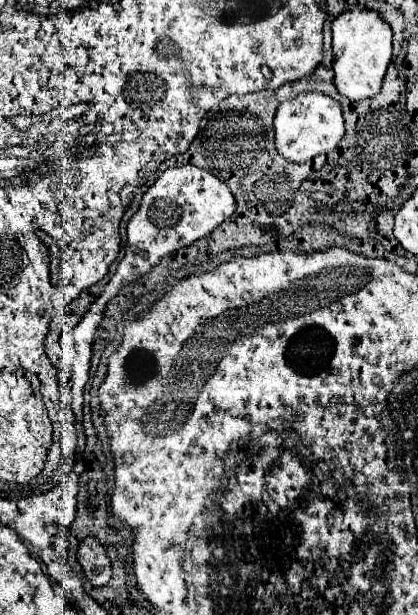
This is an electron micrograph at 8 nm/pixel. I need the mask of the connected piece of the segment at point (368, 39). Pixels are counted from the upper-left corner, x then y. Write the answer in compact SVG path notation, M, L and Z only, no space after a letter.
M351 6L343 10L333 22L333 70L339 94L351 102L373 98L379 94L385 70L391 62L391 26L379 16L377 10Z

